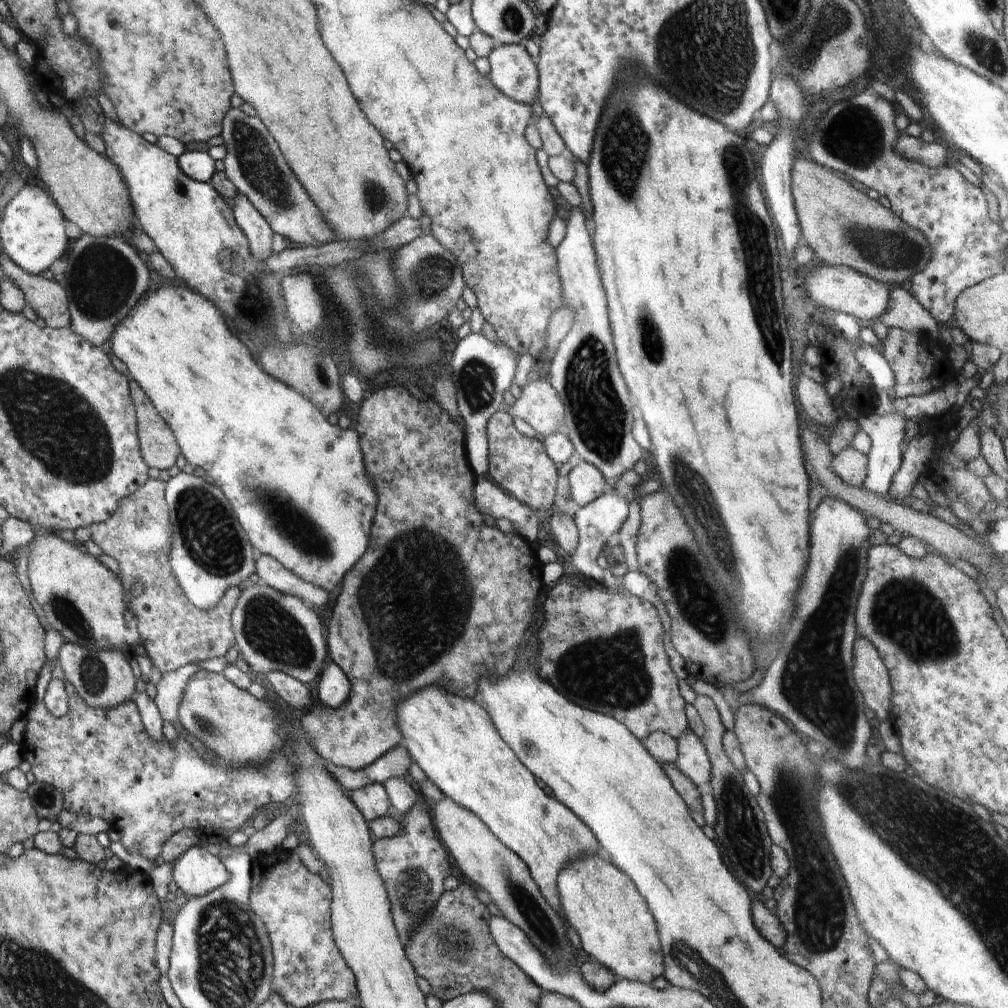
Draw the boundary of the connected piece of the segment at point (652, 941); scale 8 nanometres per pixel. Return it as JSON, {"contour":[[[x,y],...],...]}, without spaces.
{"contour":[[[587,855],[560,872],[558,888],[564,912],[582,938],[582,952],[590,954],[616,978],[651,985],[654,979],[663,975],[665,966],[656,920],[624,872],[598,856]]]}

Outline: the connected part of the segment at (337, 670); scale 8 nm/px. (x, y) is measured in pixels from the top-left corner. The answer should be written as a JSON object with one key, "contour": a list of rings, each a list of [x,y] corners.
{"contour":[[[333,662],[327,663],[318,680],[320,701],[331,707],[341,705],[350,692],[350,683],[344,671]]]}

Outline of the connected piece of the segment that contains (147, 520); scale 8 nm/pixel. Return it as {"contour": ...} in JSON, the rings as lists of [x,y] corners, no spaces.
{"contour":[[[162,479],[148,480],[134,494],[124,498],[110,519],[90,526],[90,536],[103,554],[118,562],[125,592],[130,593],[137,579],[142,582],[142,591],[133,596],[129,607],[139,620],[137,629],[142,645],[163,675],[190,663],[225,656],[235,644],[231,616],[242,588],[230,588],[222,600],[208,610],[196,608],[183,593],[170,562],[173,528],[166,501],[166,483]]]}

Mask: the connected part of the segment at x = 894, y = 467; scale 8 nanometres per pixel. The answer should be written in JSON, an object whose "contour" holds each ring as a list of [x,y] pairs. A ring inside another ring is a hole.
{"contour":[[[898,414],[858,415],[857,422],[872,440],[872,448],[867,453],[867,475],[863,487],[878,496],[888,496],[893,478],[900,468],[902,454],[902,440],[904,440],[904,420]]]}

